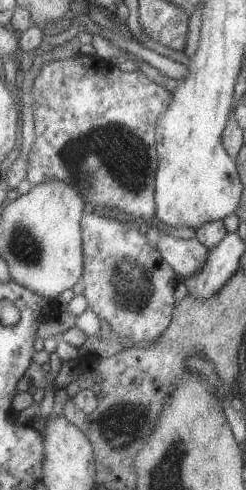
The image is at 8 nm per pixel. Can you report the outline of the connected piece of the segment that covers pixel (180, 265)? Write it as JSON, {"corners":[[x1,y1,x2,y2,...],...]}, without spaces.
{"corners":[[164,232,160,235,157,249,179,278,184,280,193,277,205,265,209,250,196,237,182,240]]}

